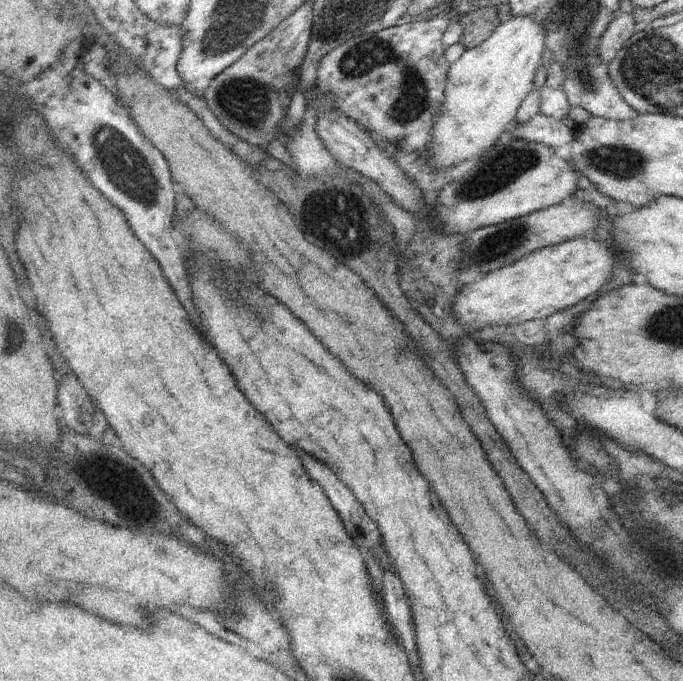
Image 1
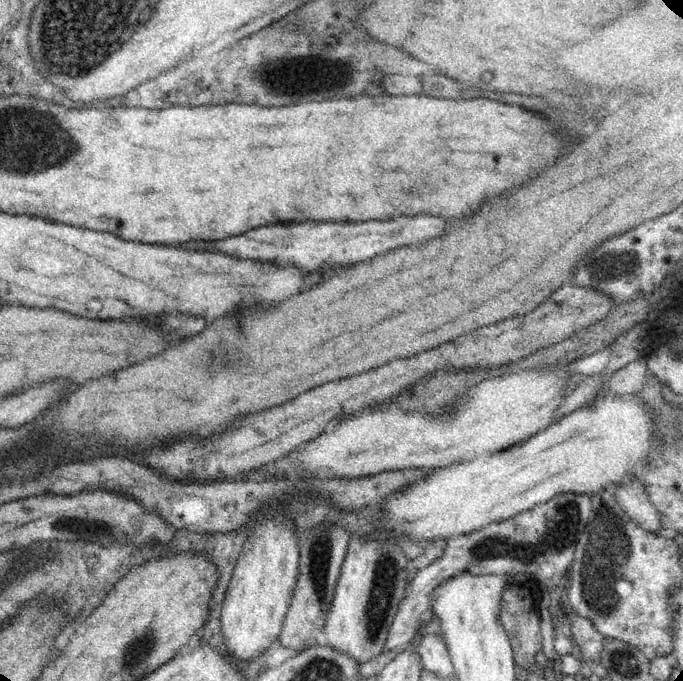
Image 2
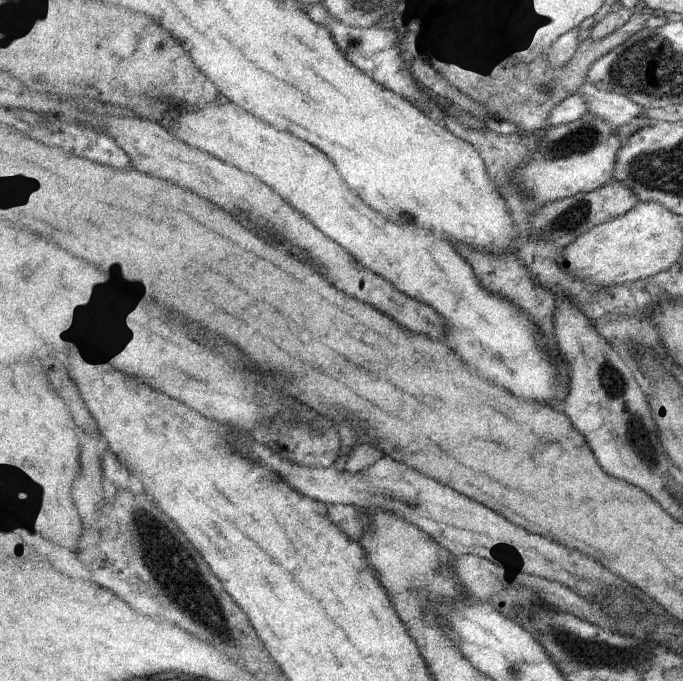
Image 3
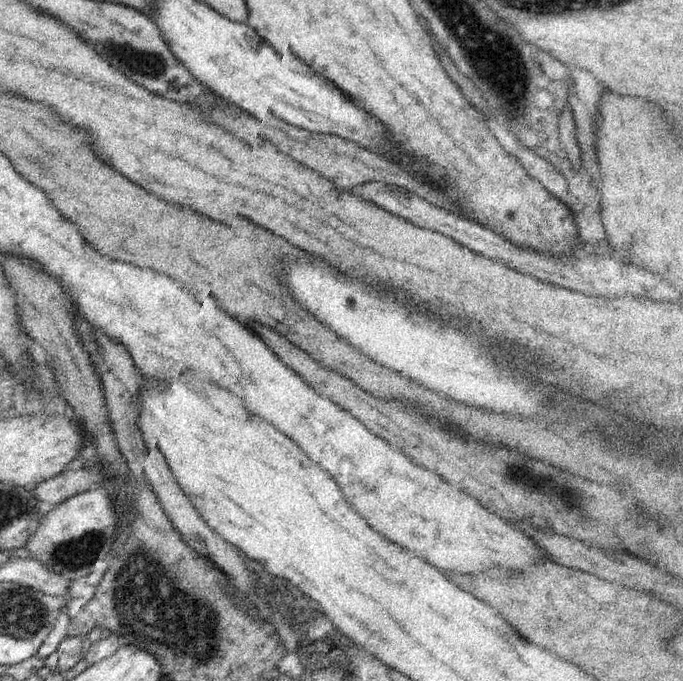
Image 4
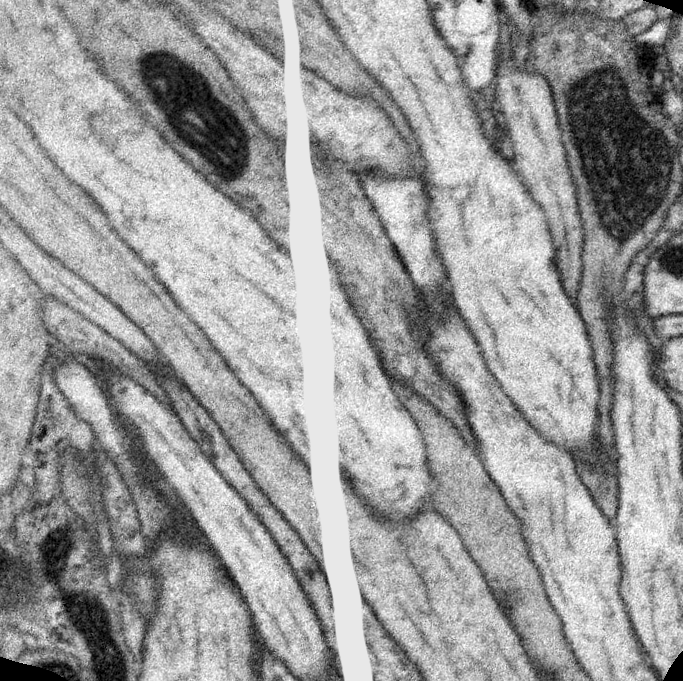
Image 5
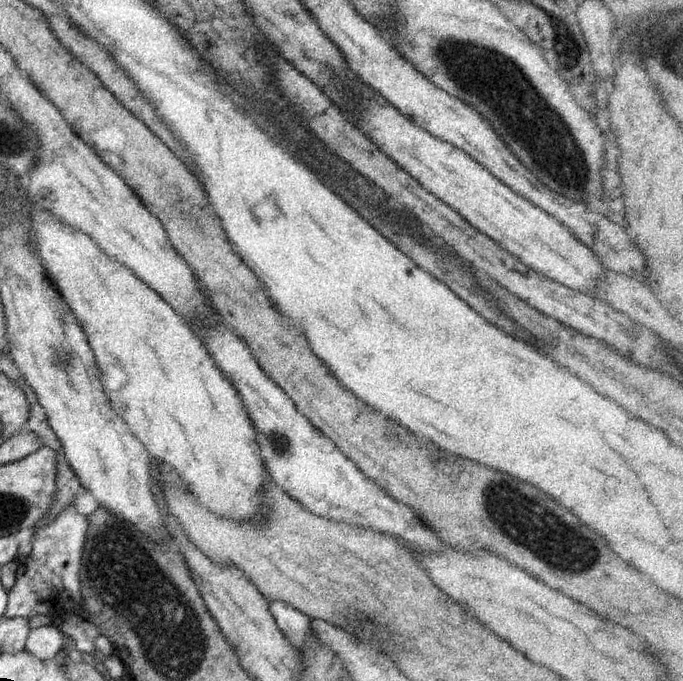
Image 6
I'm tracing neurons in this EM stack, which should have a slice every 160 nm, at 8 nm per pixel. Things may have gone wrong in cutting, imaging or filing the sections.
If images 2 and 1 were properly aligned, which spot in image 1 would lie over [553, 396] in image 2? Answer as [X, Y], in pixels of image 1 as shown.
[265, 136]

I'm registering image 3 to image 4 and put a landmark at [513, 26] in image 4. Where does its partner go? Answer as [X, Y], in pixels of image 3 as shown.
[176, 650]

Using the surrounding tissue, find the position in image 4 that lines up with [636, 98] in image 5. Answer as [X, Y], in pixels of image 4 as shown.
[186, 669]

